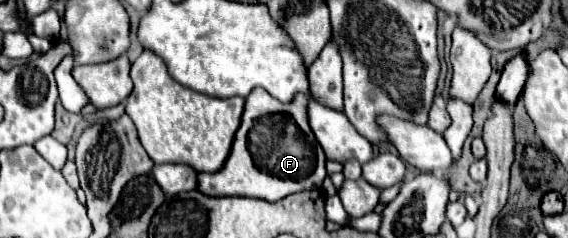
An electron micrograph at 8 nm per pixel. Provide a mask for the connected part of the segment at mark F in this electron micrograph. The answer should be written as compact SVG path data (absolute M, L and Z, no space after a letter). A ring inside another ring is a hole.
M257 87L249 93L241 127L235 135L229 159L217 173L199 173L197 191L209 197L255 197L275 203L287 195L319 189L325 171L325 153L307 123L307 97L297 93L289 105Z

